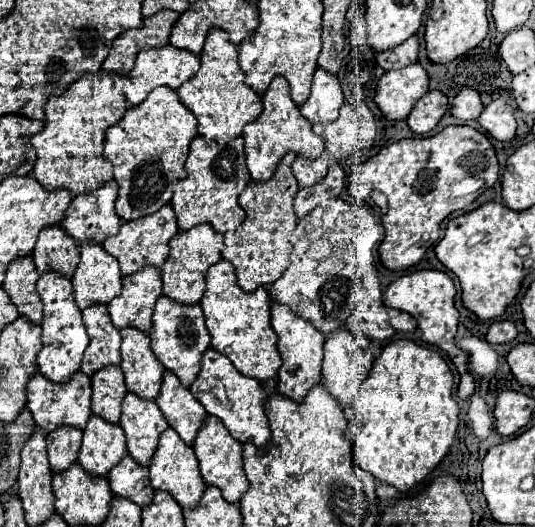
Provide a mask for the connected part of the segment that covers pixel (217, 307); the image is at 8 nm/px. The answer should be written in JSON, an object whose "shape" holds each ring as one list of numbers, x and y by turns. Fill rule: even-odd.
{"shape":[[220,259,206,273,206,291,200,307,206,317,206,329,212,337,212,347,216,351,226,355,246,377,254,377,258,381,276,377,280,367,280,353,276,347,276,333,270,327,270,303,266,287,258,287,252,293,242,291,236,285,232,263]]}

